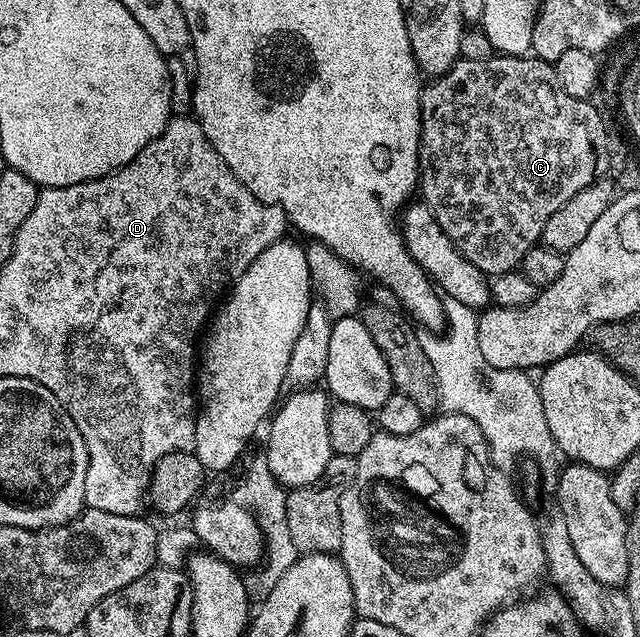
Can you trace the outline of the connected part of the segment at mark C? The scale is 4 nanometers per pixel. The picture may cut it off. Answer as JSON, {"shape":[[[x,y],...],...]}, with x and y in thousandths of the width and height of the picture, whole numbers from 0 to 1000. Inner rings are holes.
{"shape":[[[769,85],[758,94],[731,94],[720,91],[705,104],[692,118],[672,124],[658,141],[658,226],[652,232],[652,279],[655,284],[655,308],[673,336],[692,358],[692,367],[705,374],[705,380],[748,424],[755,424],[758,432],[769,436],[788,427],[803,425],[809,419],[811,410],[823,392],[841,388],[848,355],[855,355],[855,342],[873,330],[905,298],[923,292],[930,284],[941,281],[947,275],[944,268],[944,209],[939,209],[939,196],[945,193],[947,184],[933,177],[933,170],[920,157],[892,154],[867,129],[867,107],[856,94],[842,94],[831,86],[819,88],[786,88]],[[777,182],[789,188],[795,182],[795,195],[783,201],[783,228],[777,232]]]}

